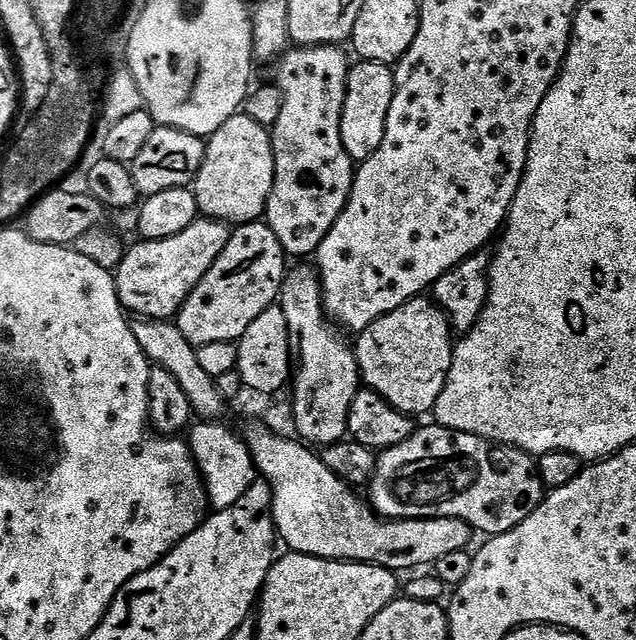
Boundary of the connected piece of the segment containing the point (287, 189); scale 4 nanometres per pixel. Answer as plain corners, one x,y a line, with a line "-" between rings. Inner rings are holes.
300,46
288,49
274,67
273,85
281,92
283,103
277,124
270,127
275,179
267,201
265,221
288,256
314,255
329,228
333,228
346,208
355,182
356,163
351,161
349,152
345,152
345,144
341,144
341,112
345,108
349,69
349,61
343,52
338,46

